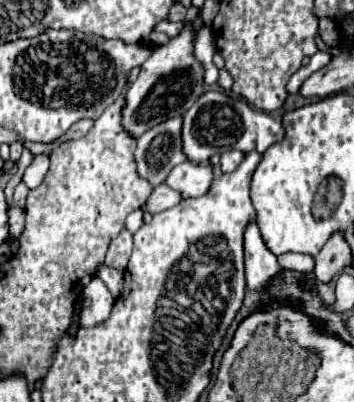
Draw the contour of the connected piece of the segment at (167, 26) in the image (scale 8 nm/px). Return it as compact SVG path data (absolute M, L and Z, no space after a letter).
M164 20L156 26L156 30L168 34L168 38L176 38L182 32L182 28L184 28L184 22L170 22L170 20Z

